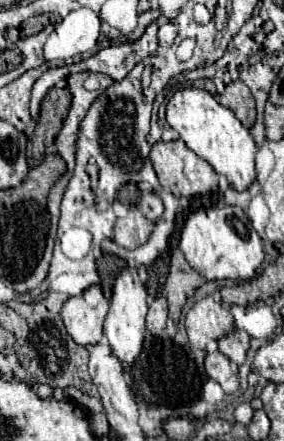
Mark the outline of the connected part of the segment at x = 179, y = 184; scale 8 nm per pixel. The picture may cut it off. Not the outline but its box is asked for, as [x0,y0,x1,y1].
[151,139,219,197]

